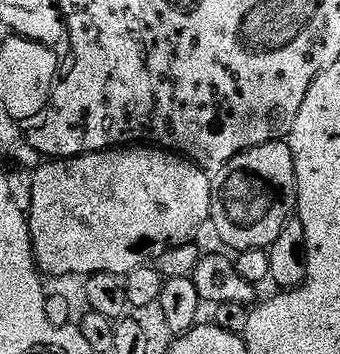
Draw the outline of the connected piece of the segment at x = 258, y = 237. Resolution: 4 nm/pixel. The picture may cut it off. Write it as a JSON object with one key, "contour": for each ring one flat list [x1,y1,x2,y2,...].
{"contour":[[276,141,266,143,260,147,254,147,248,151,242,151,237,157,233,157,225,166,219,168,214,176,211,184,211,218,210,226,215,226,215,231,219,234,219,239,227,247,232,247,232,252,241,251,262,251,269,249,273,245,273,241,277,241,277,237,281,237,281,229,286,225,287,220,292,218,293,212,296,210,295,201,295,162,293,161,293,153,291,152,291,144,287,141]]}

